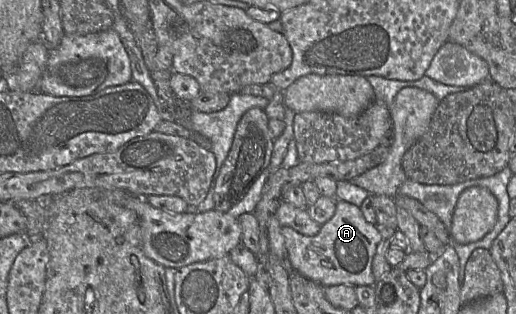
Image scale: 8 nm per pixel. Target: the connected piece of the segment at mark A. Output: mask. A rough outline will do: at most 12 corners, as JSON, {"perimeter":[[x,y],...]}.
{"perimeter":[[337,200],[318,234],[281,227],[290,269],[324,287],[374,286],[381,234]]}

